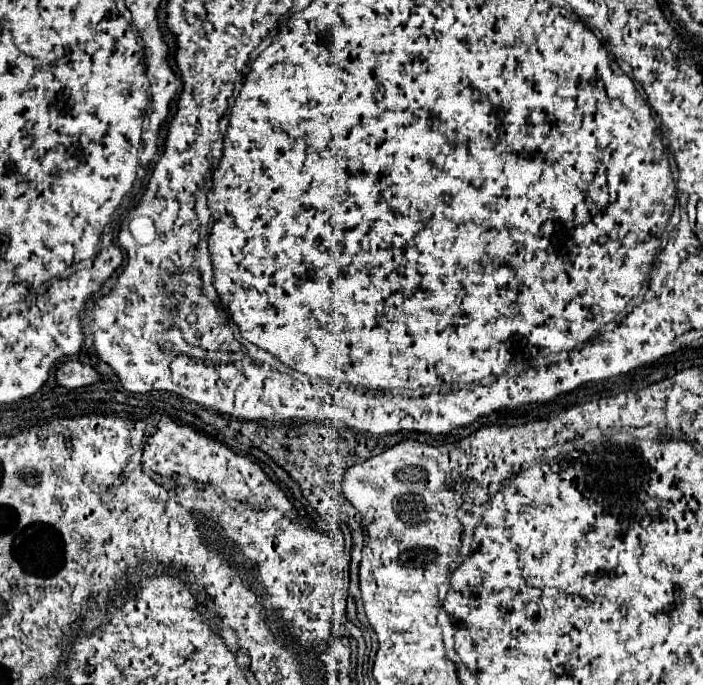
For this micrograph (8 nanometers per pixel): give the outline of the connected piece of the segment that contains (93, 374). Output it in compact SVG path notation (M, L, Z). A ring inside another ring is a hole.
M75 359L65 361L59 369L57 369L57 383L65 389L79 389L79 387L89 387L93 383L97 383L101 379L101 375L85 363L79 363Z

